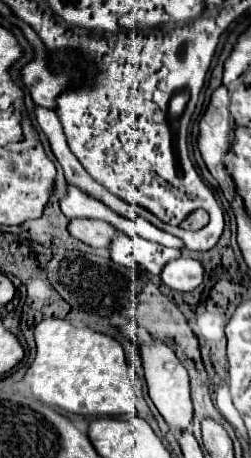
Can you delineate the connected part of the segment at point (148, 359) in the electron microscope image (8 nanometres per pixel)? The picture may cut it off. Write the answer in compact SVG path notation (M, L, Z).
M157 338L141 340L139 350L141 350L143 368L145 368L145 380L147 380L149 398L153 400L155 408L159 410L159 414L165 418L167 426L175 434L179 434L183 430L191 430L193 402L191 402L191 392L189 392L189 374L187 374L185 366L179 362L175 352L165 342L161 342Z

